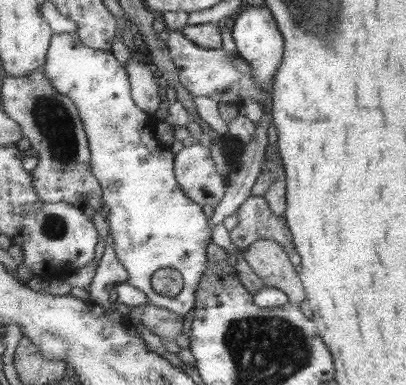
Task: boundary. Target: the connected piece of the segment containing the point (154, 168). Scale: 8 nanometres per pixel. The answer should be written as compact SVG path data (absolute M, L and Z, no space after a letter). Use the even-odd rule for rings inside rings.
M58 33L52 37L44 69L54 88L74 99L77 104L92 153L93 173L104 192L105 213L116 243L115 253L129 271L128 282L144 291L151 304L167 308L182 316L187 315L196 307L206 261L210 258L209 245L213 243L208 228L210 217L205 215L203 206L192 201L177 182L176 155L171 153L170 147L161 145L155 139L157 123L136 104L126 66L117 61L111 50L86 46L76 33ZM163 268L172 268L183 276L183 288L173 298L155 293L151 285L153 273Z

